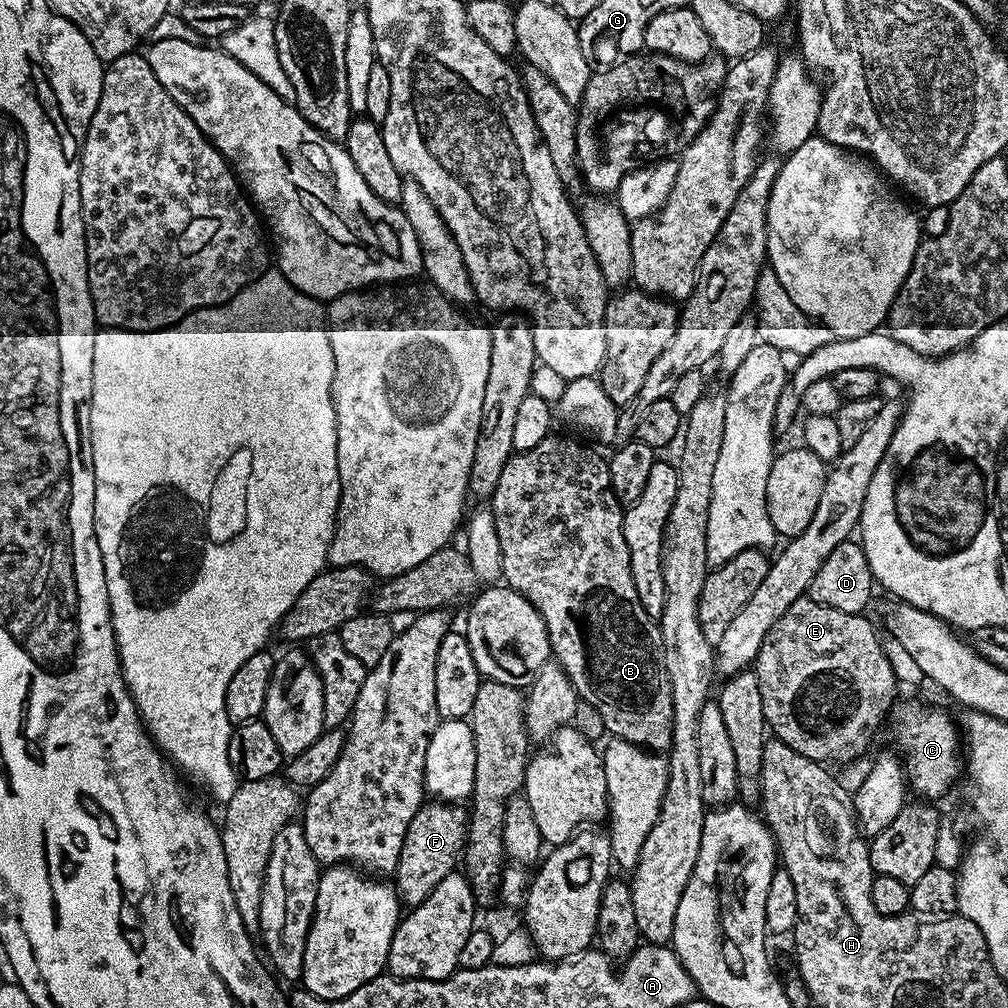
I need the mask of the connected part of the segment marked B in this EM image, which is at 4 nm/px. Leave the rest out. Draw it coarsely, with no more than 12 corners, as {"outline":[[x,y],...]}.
{"outline":[[549,434],[490,497],[503,583],[605,733],[672,746],[608,460]]}

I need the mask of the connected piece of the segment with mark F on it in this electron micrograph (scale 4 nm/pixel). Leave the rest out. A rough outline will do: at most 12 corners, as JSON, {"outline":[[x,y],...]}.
{"outline":[[425,802],[402,842],[394,887],[420,904],[457,871],[470,819]]}

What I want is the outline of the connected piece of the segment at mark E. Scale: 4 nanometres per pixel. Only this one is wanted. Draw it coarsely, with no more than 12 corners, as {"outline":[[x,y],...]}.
{"outline":[[802,598],[756,655],[771,735],[825,766],[898,689],[866,617]]}

